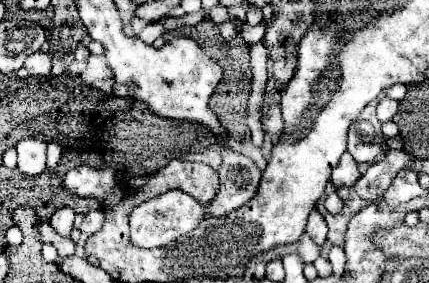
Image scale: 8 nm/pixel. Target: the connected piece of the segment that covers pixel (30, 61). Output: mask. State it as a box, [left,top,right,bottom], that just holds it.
[26,51,52,76]

